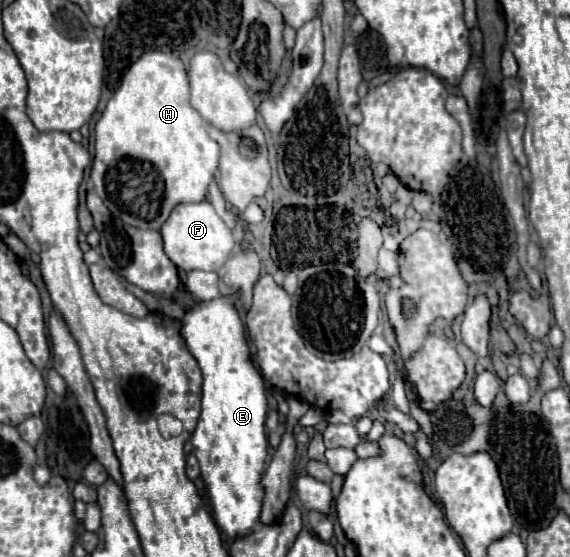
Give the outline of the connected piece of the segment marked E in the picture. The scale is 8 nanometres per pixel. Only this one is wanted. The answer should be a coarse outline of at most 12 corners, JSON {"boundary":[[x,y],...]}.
{"boundary":[[234,296],[182,318],[202,414],[190,438],[218,528],[260,520],[266,387]]}

